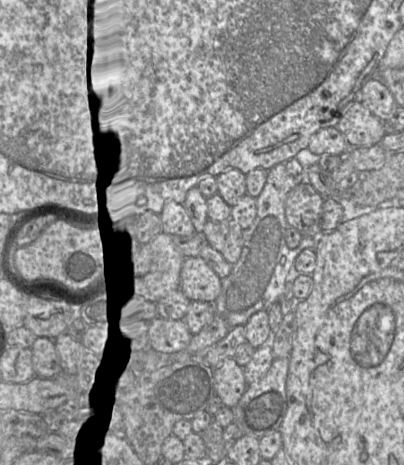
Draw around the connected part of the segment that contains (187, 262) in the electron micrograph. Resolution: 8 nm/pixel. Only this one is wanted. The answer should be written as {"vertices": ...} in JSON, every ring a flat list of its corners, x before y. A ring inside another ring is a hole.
{"vertices":[[201,257,184,258,179,290,191,301,213,304,220,295,221,278]]}

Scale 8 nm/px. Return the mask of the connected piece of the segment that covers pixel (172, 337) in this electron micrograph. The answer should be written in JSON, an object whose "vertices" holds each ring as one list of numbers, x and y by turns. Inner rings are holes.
{"vertices":[[162,320,150,326,150,346,152,351,174,354,185,350,193,335,184,321]]}

